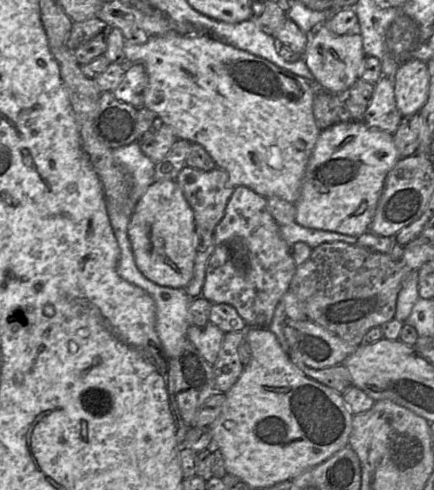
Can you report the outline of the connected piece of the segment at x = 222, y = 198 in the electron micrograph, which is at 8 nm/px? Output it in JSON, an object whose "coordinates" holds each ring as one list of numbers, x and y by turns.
{"coordinates":[[185,166,176,181,193,209,196,226,214,232,235,189,228,173,219,167,202,171]]}

